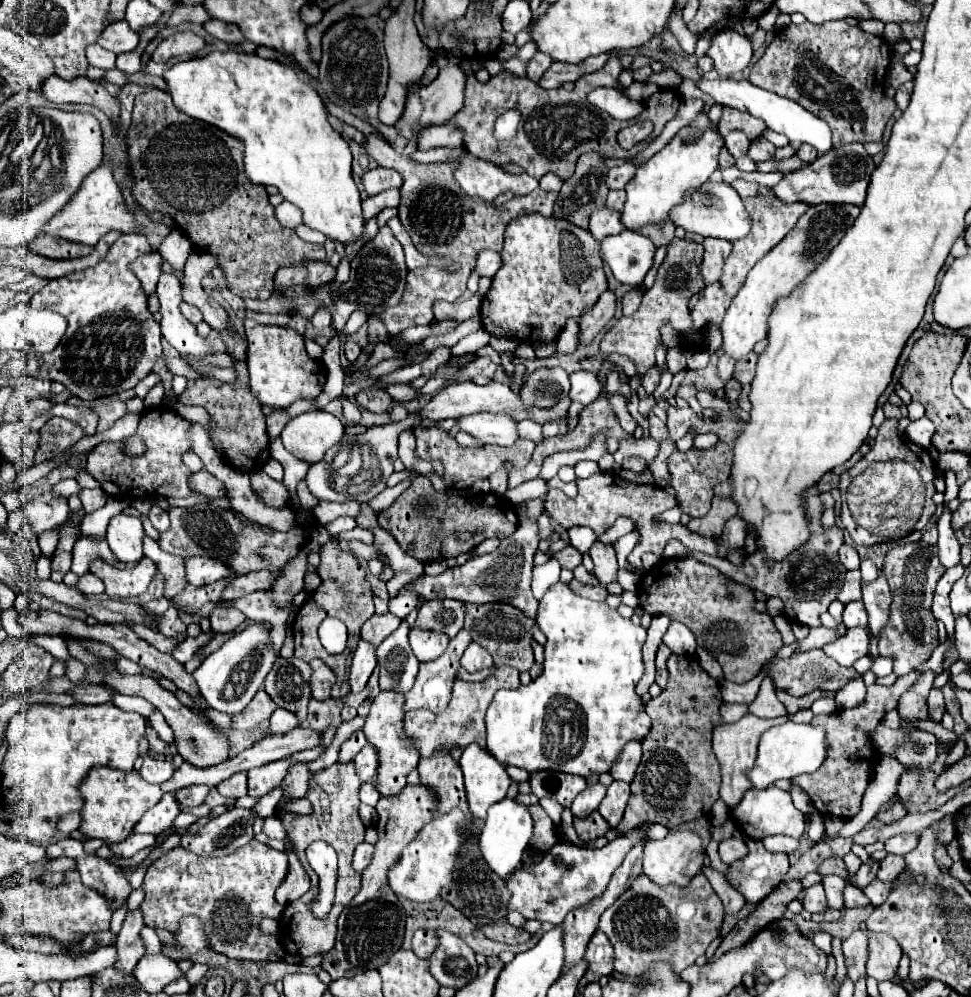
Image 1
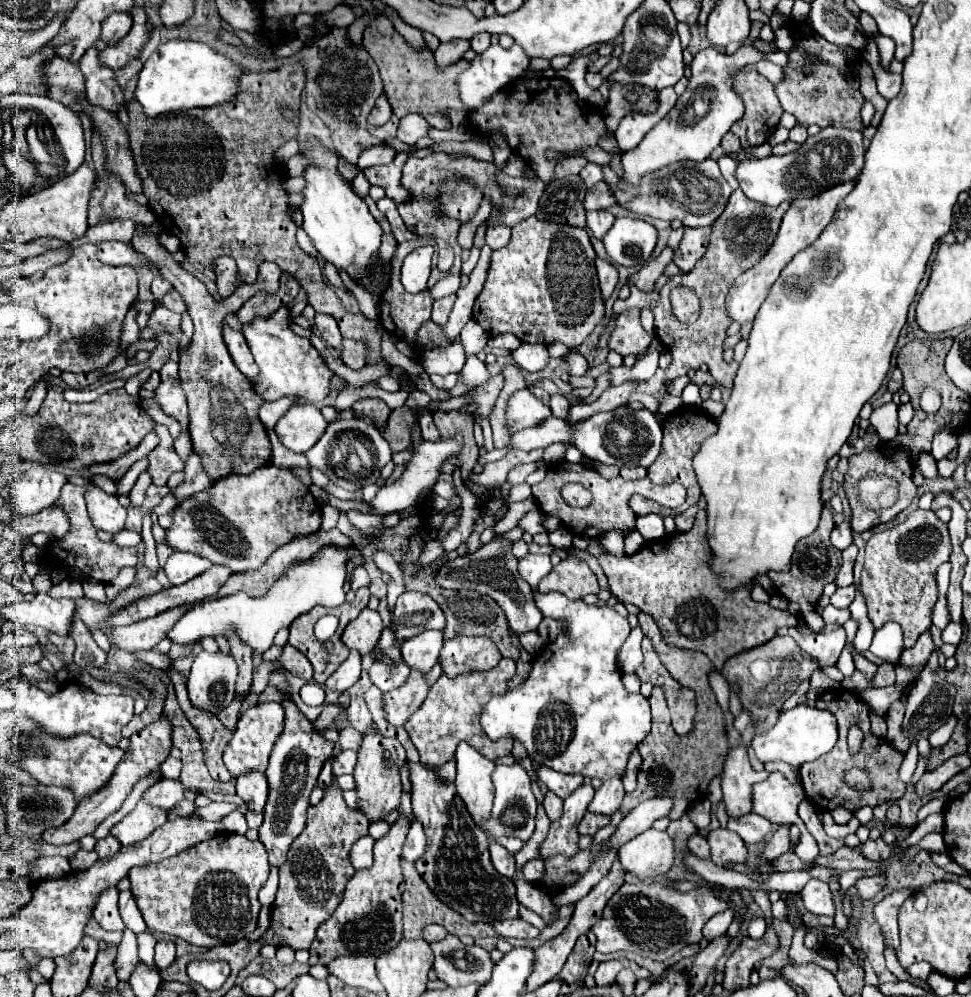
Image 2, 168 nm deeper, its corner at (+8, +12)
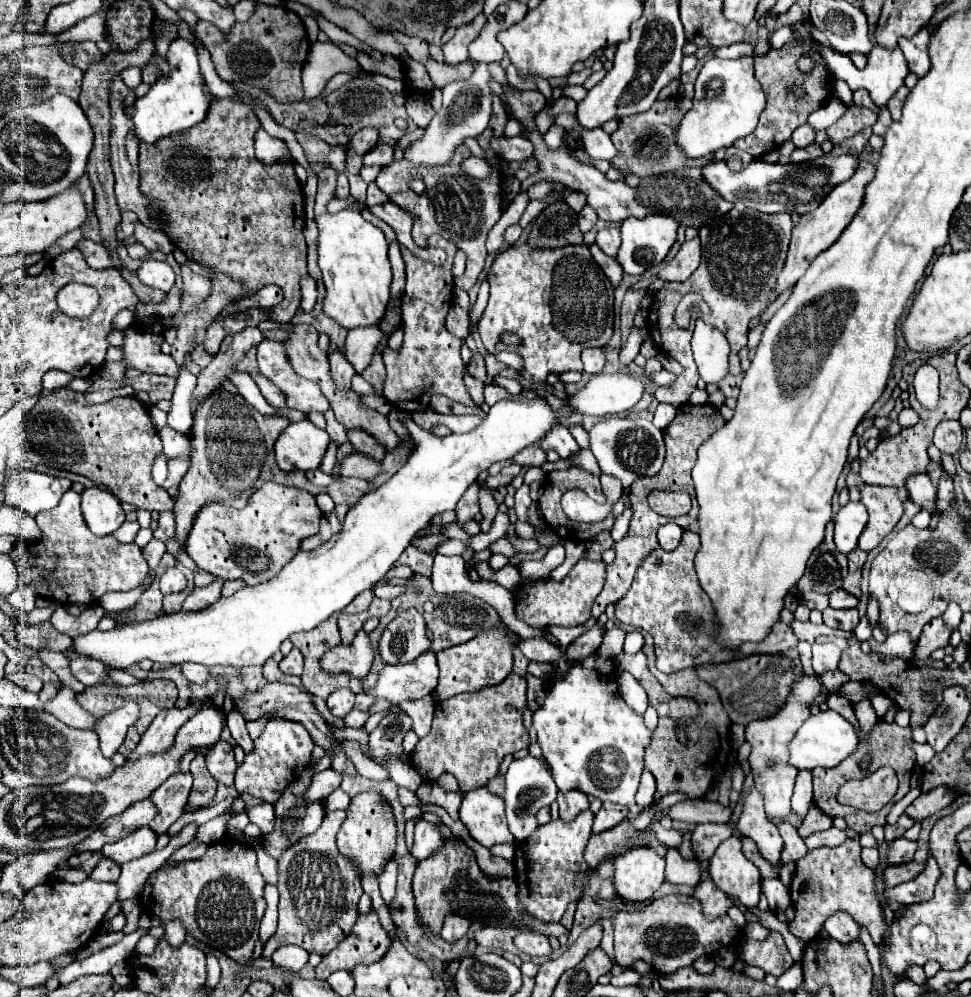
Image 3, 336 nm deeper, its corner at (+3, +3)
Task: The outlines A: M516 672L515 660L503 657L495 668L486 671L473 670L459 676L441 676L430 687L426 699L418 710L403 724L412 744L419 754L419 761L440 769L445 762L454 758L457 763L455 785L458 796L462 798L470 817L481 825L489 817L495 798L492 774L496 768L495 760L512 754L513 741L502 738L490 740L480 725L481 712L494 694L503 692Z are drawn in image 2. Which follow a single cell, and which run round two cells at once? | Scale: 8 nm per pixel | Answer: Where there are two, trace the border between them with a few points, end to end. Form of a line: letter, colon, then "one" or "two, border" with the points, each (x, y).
A: two, border (454, 757), (455, 747), (464, 740), (494, 761)

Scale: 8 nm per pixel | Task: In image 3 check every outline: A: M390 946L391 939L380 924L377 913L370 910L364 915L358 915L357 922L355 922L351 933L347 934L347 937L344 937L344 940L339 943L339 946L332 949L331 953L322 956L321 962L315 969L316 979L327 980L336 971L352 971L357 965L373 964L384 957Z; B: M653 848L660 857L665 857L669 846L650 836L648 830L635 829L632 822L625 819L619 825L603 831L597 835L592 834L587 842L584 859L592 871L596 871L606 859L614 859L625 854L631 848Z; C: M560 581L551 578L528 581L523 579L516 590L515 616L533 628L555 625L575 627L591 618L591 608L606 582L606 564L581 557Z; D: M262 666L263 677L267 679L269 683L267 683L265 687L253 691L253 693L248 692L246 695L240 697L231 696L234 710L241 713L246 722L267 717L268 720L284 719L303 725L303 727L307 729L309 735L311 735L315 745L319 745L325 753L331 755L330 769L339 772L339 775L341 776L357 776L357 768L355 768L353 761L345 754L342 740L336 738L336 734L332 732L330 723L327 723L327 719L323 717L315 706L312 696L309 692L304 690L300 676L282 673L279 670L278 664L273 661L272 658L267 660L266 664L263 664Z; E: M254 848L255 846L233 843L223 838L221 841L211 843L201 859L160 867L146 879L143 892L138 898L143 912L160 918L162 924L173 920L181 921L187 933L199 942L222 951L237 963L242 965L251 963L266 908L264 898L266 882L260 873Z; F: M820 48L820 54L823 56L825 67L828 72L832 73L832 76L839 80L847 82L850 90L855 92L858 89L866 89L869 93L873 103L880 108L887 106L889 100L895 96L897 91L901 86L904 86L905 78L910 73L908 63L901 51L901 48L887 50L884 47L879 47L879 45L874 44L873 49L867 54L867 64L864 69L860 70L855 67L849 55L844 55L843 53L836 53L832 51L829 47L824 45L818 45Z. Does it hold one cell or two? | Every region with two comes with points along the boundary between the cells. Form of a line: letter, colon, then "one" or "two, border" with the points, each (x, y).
A: one
B: one
C: one
D: two, border (269, 682), (279, 680), (294, 684), (303, 689)
E: one
F: one

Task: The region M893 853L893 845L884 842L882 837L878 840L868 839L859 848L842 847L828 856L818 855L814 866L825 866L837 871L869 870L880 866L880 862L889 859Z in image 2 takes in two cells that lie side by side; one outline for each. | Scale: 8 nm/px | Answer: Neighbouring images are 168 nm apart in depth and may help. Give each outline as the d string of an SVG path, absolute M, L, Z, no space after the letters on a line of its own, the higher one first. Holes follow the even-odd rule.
M882 837L878 840L868 839L859 847L861 856L867 858L867 860L873 861L875 863L883 862L889 859L891 853L893 853L893 845L884 842Z
M842 847L828 856L818 855L812 864L814 864L814 866L834 868L840 872L850 870L863 871L880 866L880 863L875 863L861 856L859 848L850 849L847 847Z

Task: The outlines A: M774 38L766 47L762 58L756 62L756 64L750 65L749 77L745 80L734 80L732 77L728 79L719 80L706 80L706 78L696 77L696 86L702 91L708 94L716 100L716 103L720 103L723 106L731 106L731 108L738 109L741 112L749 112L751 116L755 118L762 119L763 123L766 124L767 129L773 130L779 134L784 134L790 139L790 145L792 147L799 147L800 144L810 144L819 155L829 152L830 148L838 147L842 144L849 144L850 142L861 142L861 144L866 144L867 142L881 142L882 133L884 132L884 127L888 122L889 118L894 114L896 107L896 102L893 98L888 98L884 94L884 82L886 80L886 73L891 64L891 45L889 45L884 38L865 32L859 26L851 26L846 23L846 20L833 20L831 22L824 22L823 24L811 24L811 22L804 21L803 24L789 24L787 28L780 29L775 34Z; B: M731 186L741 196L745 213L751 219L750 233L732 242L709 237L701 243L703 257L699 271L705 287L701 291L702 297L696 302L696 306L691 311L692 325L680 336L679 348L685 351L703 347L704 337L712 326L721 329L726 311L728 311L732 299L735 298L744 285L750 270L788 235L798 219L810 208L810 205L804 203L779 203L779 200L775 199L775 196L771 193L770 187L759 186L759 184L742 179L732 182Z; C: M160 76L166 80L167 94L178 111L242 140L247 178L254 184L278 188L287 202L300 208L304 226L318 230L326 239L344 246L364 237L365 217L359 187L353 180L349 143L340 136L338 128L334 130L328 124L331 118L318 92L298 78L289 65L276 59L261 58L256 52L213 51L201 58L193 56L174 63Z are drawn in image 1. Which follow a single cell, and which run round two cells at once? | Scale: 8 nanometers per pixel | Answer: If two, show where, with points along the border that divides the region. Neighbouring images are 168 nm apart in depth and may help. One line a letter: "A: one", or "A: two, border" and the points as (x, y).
A: two, border (746, 79), (768, 91), (796, 101), (817, 115), (828, 126), (834, 145)
B: two, border (732, 242), (729, 253), (722, 261), (722, 269), (718, 277), (705, 285)
C: one

